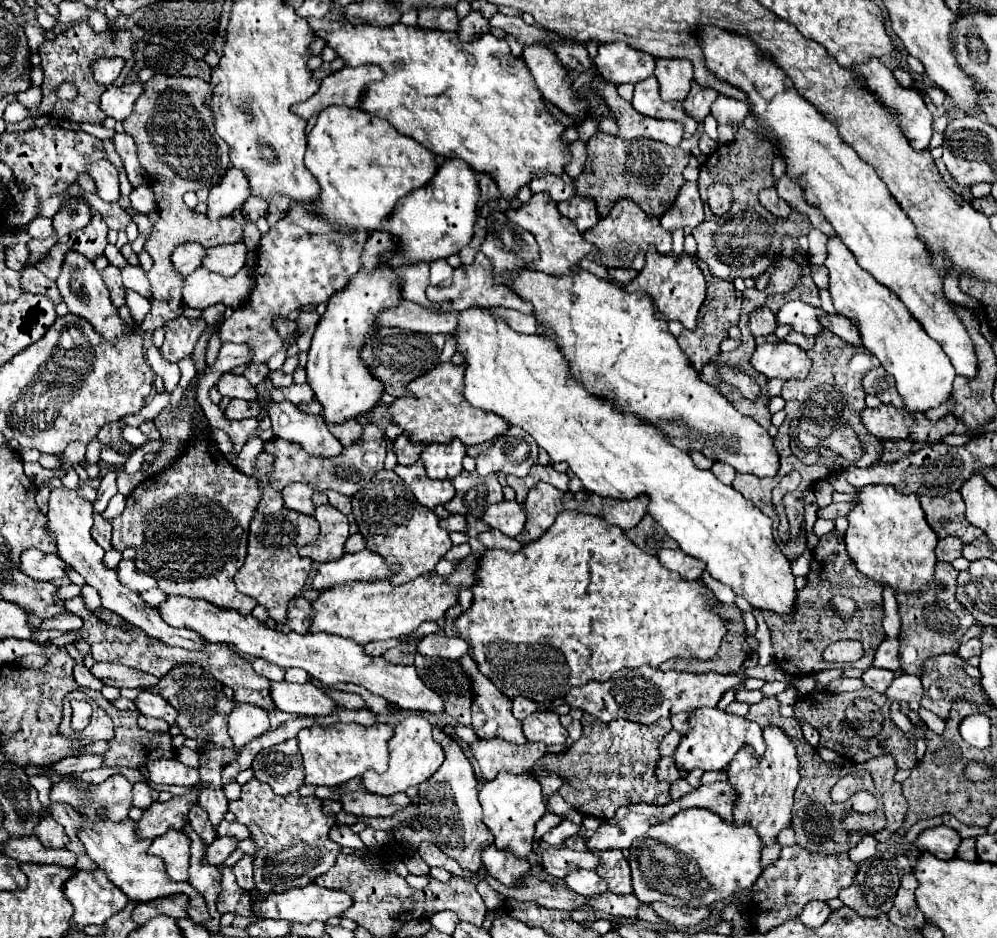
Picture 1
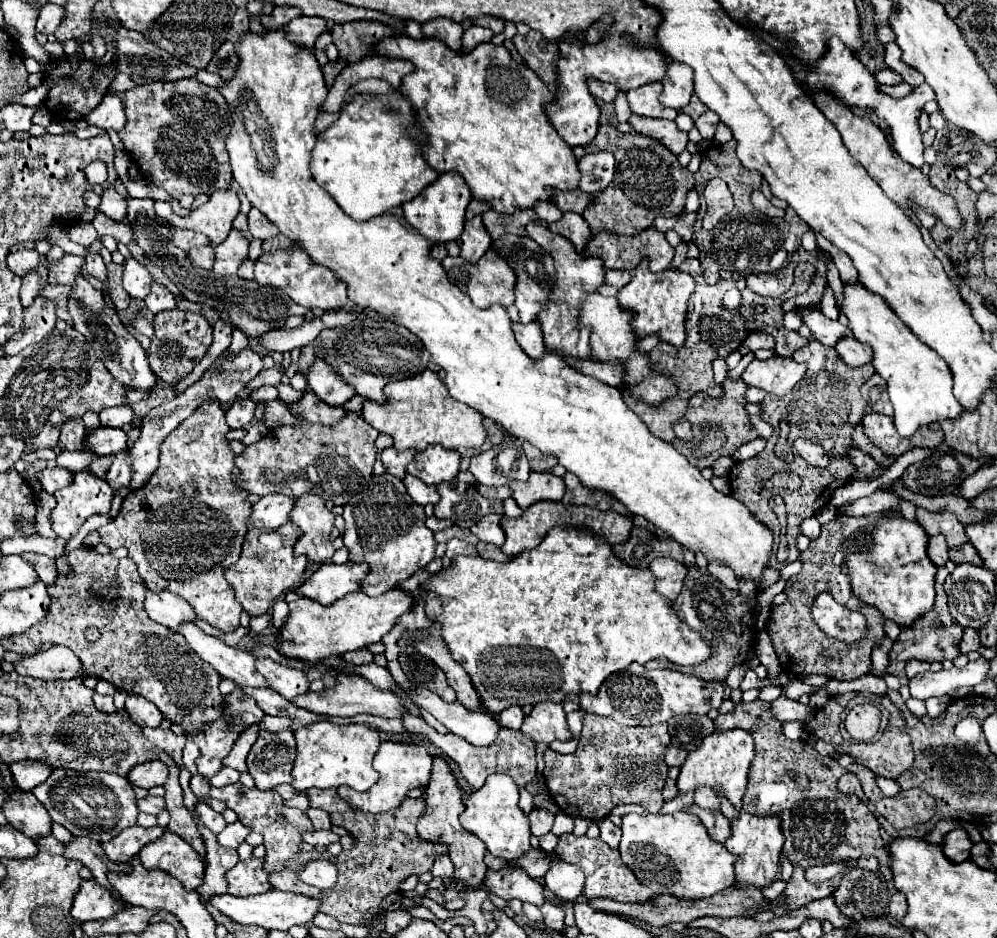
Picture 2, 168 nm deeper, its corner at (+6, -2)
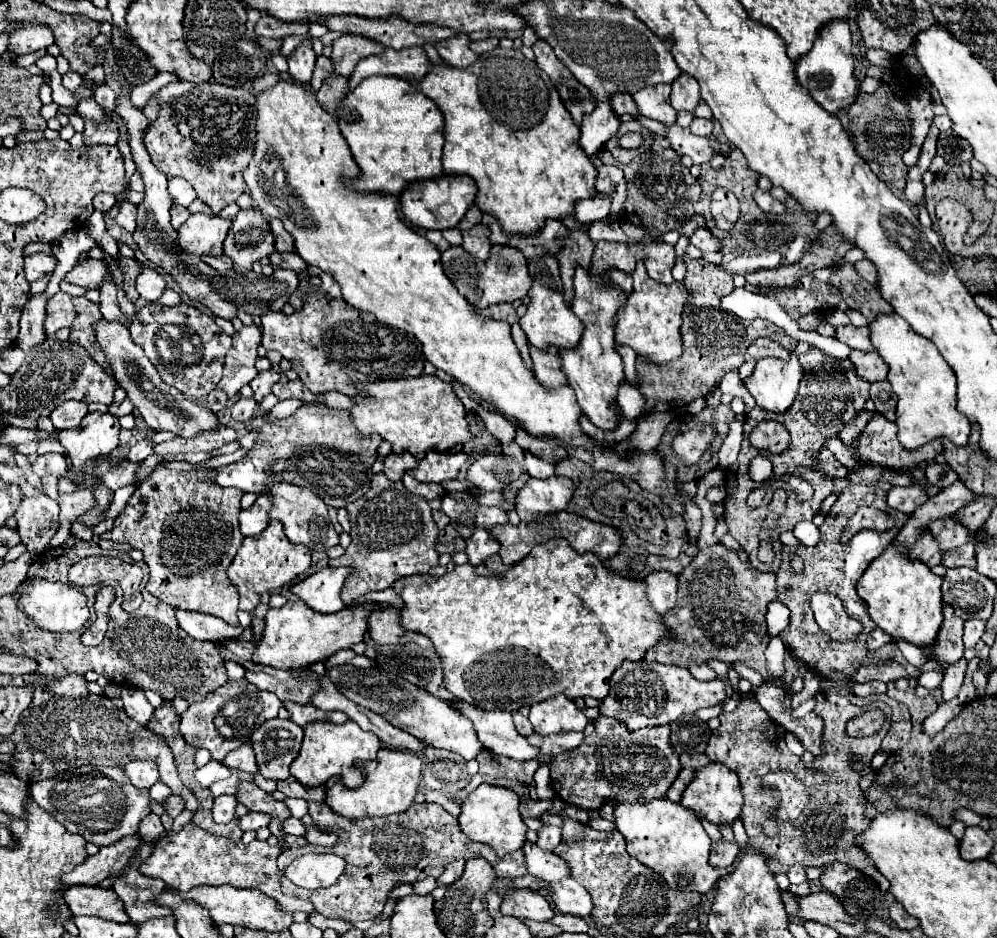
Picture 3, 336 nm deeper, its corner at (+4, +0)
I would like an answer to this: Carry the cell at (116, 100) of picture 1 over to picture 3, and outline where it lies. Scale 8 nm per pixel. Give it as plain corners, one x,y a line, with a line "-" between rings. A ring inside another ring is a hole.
93,97
81,99
75,109
85,121
85,131
83,131
85,145
99,145
99,143
115,145
117,143
119,139
117,121
109,117
105,109

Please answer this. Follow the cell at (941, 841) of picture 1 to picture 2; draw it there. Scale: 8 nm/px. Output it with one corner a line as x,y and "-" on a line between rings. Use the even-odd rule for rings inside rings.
961,827
947,833
945,843
943,843
943,851
953,863
967,861
971,857
971,847
973,847
973,841
971,841
969,833
965,829
961,829

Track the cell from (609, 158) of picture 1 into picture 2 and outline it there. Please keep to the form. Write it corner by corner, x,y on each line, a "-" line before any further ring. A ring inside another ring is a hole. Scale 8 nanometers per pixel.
619,133
615,159
619,167
619,185
597,193
597,207
589,207
583,215
593,235
601,231
637,235
645,227
651,227
655,217
675,217
683,211
687,193
695,183
693,173
689,169
683,171
677,157
657,139
641,133

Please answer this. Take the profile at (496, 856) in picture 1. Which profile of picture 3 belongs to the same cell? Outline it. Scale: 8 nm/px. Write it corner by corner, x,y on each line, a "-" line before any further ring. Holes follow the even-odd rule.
529,887
527,889
507,889
503,893
501,911
505,915
513,915
519,919
527,917
535,921
549,921
555,915
549,901
541,893
535,893
535,889
529,889

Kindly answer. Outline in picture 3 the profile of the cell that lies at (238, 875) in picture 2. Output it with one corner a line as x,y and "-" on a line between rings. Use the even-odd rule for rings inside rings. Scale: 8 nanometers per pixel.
187,823
179,833
161,839
151,857
141,863
139,871
147,877
161,879
167,887
177,891
187,891
199,885
231,885
231,887
251,887
259,889
261,893
277,899
285,911
305,911
315,913
311,901
301,901
297,897
287,897
279,889
279,867
277,857
281,849
269,847
263,841
253,839
249,845
233,843
225,837
215,837
193,823

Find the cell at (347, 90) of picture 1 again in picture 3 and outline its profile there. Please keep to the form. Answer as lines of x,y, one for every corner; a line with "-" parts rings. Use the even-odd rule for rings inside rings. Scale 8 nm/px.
411,47
403,51
395,49
385,49
379,55
365,57
363,61
357,63
353,75
347,79
349,91
353,91
365,77
371,75
391,75
399,79
407,79
411,83
419,83
429,69
429,59
423,49

